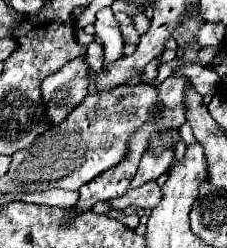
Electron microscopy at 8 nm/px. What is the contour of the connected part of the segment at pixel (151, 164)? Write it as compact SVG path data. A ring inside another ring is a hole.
M146 152L142 156L142 160L140 160L136 176L130 182L130 188L138 188L138 186L142 186L142 184L146 184L150 180L156 180L160 174L168 172L172 158L174 158L174 152L164 152L160 156L152 156L152 154Z

